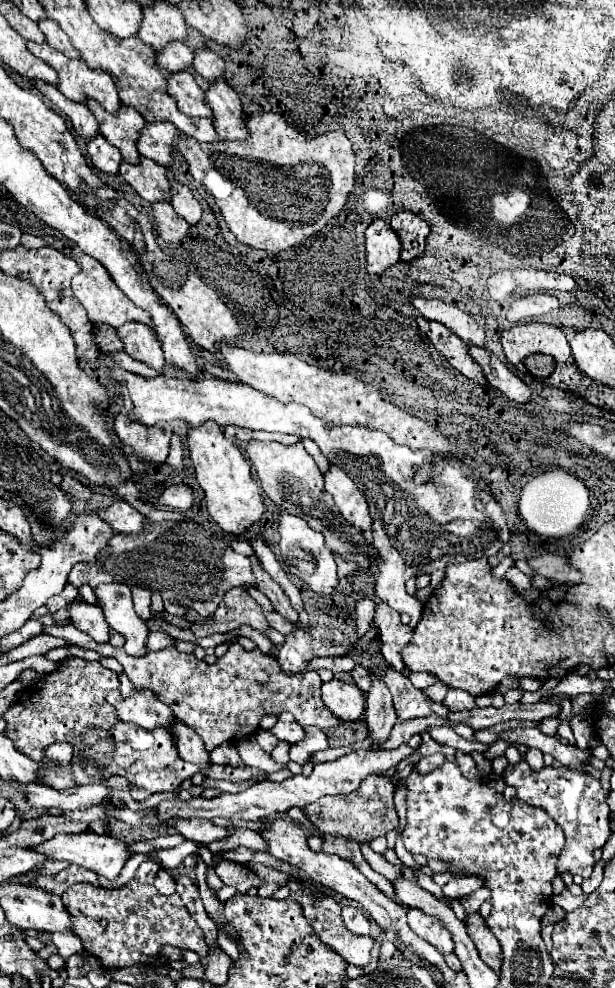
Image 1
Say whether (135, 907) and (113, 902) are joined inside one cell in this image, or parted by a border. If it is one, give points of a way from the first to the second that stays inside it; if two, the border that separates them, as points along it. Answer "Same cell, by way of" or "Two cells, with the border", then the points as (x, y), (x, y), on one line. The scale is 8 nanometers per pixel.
Same cell, by way of (125, 901)

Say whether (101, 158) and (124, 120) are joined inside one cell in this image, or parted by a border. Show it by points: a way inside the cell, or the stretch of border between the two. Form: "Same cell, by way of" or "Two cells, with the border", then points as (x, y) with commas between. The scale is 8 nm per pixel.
Two cells, with the border (100, 135), (104, 136), (104, 138), (110, 144), (112, 144), (113, 147), (116, 147), (117, 151), (120, 151), (123, 161)

